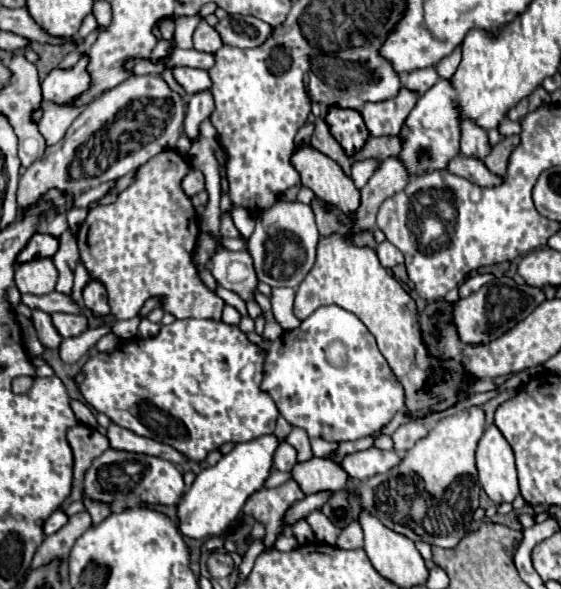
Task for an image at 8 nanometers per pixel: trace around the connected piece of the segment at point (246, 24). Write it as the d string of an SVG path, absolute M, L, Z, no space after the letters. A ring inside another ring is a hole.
M226 16L216 24L222 42L236 48L256 48L262 46L272 34L272 26L252 16Z

